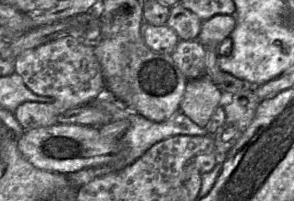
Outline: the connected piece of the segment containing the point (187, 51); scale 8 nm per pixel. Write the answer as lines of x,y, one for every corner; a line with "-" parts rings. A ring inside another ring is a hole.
180,40
171,57
188,80
205,75
205,47
199,40

